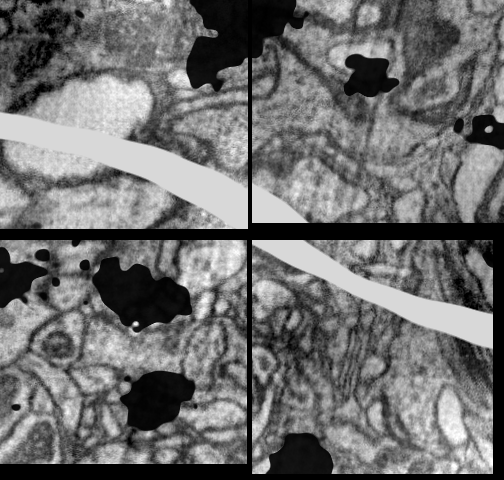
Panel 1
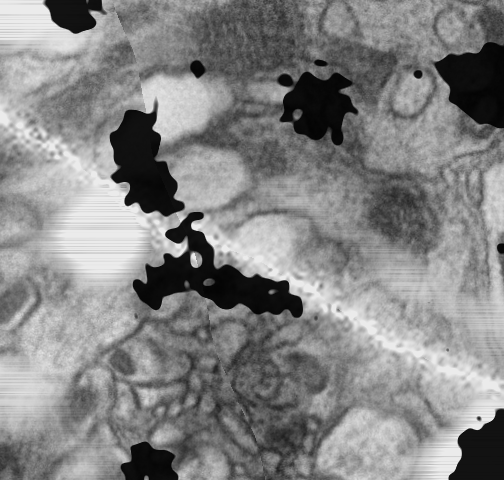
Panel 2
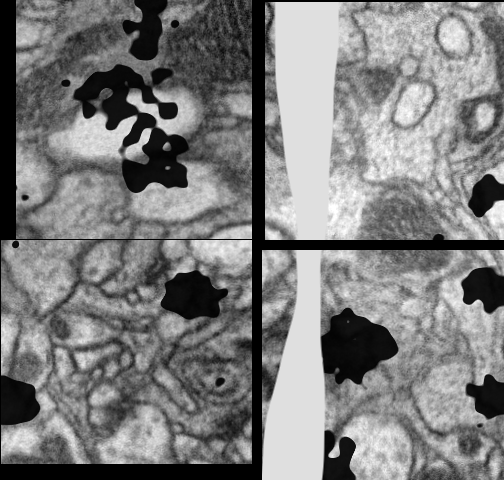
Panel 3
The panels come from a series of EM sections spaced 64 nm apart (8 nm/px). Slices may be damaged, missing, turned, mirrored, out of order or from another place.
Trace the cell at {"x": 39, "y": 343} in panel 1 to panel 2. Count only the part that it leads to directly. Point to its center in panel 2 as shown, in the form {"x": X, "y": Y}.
{"x": 140, "y": 364}

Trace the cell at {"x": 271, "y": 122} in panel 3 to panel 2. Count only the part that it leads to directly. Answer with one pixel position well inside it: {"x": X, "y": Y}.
{"x": 277, "y": 95}

